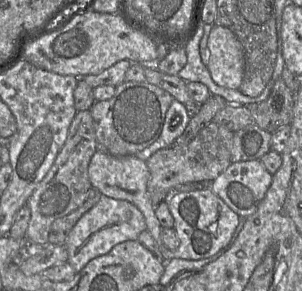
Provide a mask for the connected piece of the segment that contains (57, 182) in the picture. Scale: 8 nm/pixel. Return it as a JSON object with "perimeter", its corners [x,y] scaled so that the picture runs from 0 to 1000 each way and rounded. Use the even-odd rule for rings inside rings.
{"perimeter":[[[298,378],[255,381],[175,567],[93,684],[103,749],[83,808],[89,825],[156,838],[172,766],[258,718],[285,691],[305,646],[291,570],[321,515],[325,488]]]}

